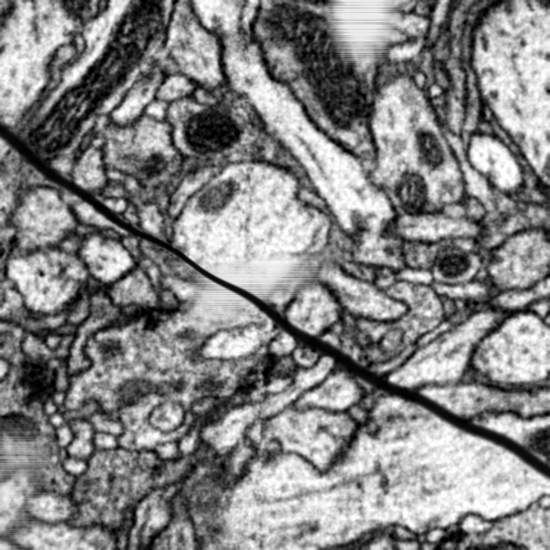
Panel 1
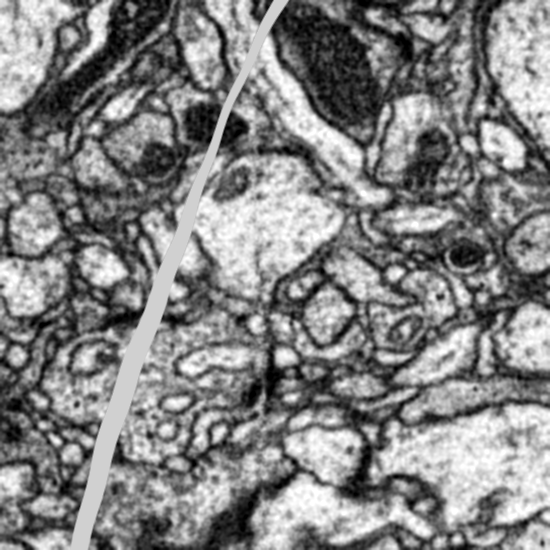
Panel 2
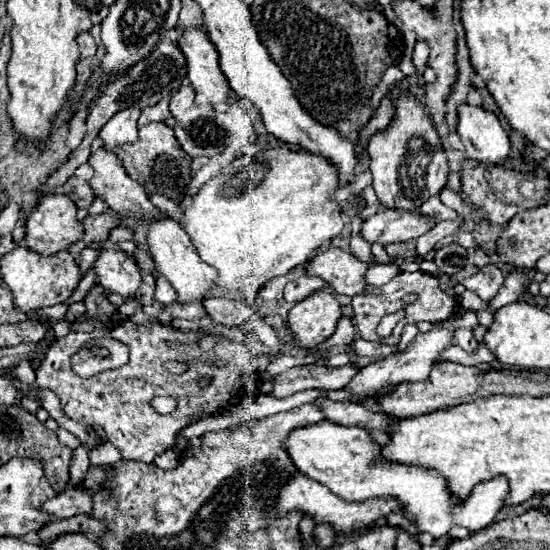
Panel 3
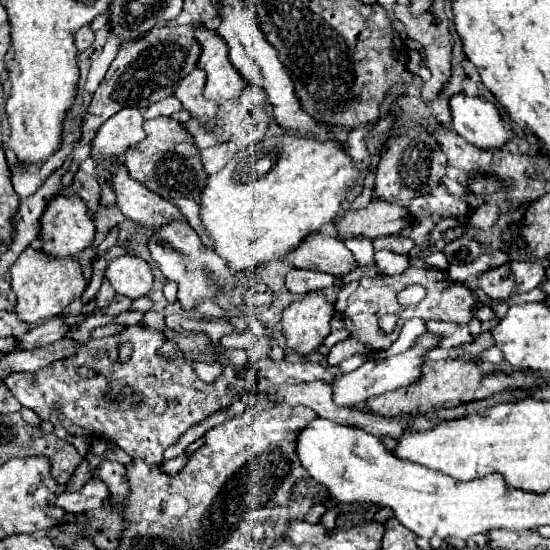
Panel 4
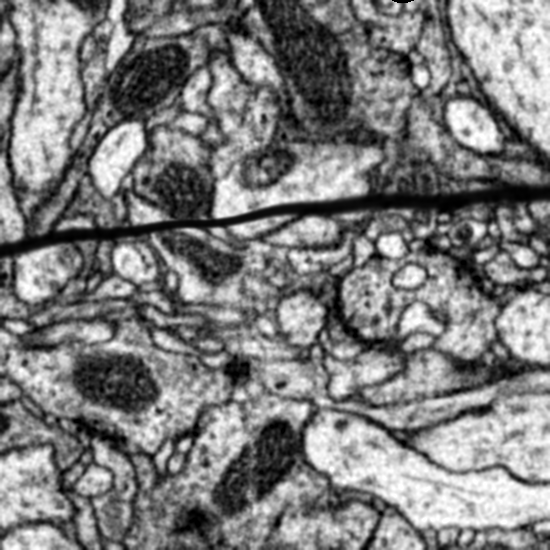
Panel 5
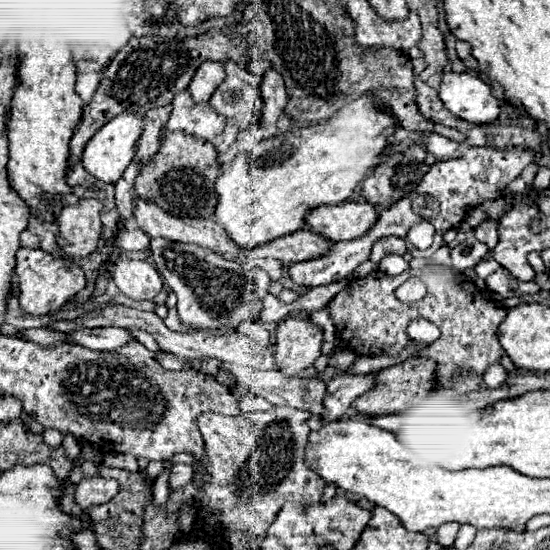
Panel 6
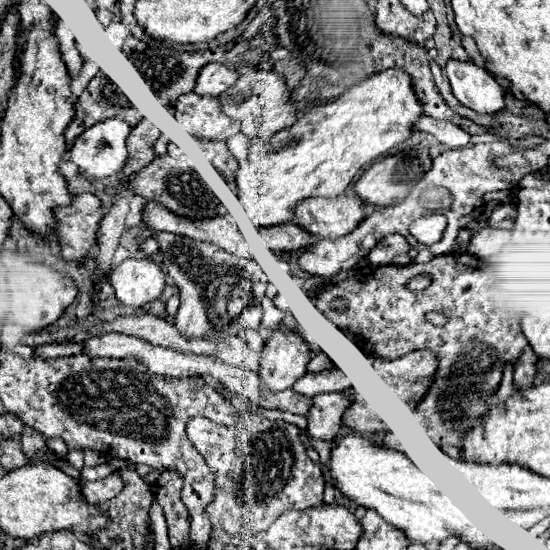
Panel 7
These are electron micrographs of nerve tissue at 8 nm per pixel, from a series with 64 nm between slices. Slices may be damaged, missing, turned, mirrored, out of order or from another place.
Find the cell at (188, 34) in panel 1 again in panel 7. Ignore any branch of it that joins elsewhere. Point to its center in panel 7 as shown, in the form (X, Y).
(257, 99)

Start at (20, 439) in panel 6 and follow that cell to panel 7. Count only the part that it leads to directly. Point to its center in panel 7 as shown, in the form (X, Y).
(10, 456)

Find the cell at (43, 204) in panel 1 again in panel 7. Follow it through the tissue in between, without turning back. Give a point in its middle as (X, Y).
(77, 226)

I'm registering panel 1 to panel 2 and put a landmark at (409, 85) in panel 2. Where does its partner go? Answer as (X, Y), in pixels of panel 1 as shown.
(393, 86)

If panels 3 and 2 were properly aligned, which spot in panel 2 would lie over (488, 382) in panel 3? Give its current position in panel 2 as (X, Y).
(499, 388)

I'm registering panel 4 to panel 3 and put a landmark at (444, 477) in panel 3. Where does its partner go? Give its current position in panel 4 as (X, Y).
(437, 481)

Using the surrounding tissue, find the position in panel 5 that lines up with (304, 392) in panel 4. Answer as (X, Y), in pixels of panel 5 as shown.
(303, 381)

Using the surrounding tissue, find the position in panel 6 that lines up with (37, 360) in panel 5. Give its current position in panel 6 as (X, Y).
(37, 369)

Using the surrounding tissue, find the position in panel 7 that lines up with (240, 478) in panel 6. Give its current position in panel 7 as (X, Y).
(233, 493)

